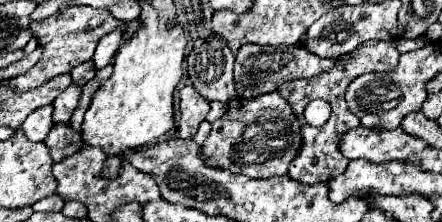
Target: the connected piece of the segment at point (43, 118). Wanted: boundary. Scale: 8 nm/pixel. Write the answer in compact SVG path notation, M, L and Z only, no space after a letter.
M52 105L40 107L30 113L22 123L22 129L30 141L44 141L52 129Z

